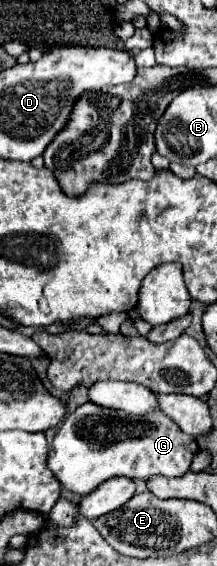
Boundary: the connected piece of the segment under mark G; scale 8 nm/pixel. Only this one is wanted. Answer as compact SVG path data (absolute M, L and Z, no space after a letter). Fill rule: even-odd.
M92 402L78 406L58 428L46 464L54 478L72 494L88 496L108 478L128 476L182 476L188 472L192 458L198 454L194 436L184 434L178 424L162 410L148 416L130 416Z

